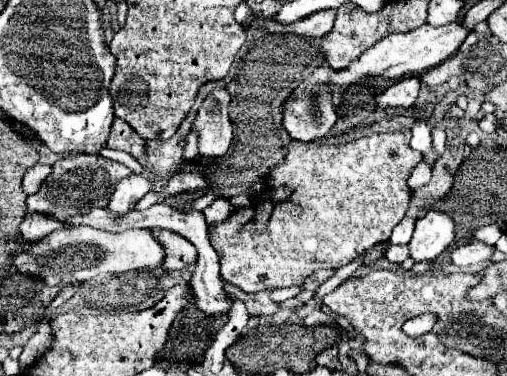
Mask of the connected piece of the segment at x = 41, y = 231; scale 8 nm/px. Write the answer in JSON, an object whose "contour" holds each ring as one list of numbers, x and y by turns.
{"contour":[[29,214,21,224,21,234,29,244,35,244,59,228,63,228,63,222,59,220,51,220,43,214]]}

